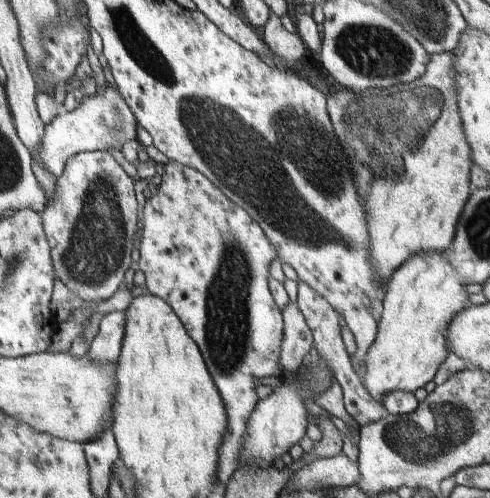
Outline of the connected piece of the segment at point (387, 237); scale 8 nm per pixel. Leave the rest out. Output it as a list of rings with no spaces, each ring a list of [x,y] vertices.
[[[452,52],[433,54],[424,75],[399,86],[360,92],[333,87],[326,95],[326,111],[338,133],[340,145],[347,148],[346,158],[368,215],[368,261],[372,263],[380,285],[386,286],[394,271],[412,255],[448,251],[454,240],[458,217],[473,190],[470,185],[472,155],[456,103]]]

